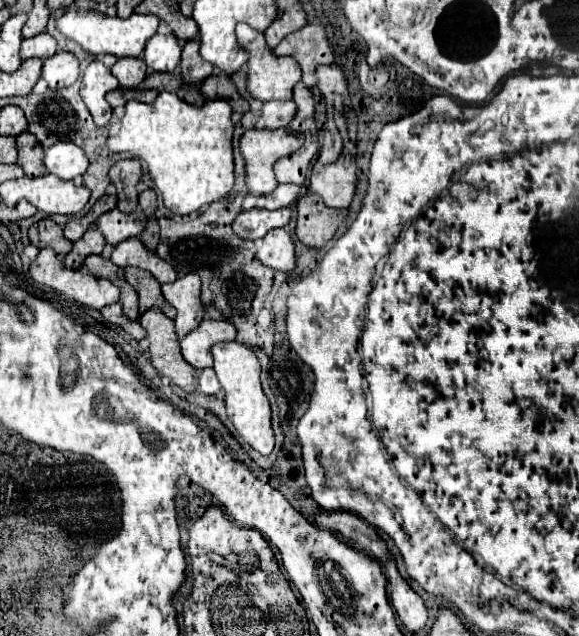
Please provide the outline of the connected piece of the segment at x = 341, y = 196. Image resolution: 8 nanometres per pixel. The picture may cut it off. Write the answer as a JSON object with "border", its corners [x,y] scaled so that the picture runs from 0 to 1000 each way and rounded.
{"border":[[[594,222],[594,237],[577,256],[549,256],[535,275],[535,300],[549,303],[566,325],[604,325],[615,303],[615,222]]]}

